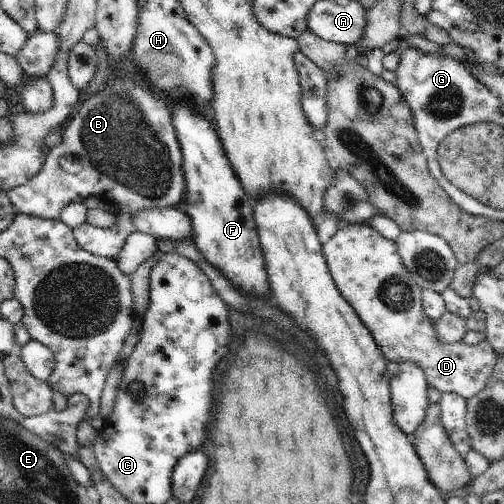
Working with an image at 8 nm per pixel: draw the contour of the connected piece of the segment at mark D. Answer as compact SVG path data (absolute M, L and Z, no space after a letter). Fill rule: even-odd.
M367 223L361 225L346 225L339 229L326 244L323 245L323 254L328 270L340 292L342 298L354 308L360 321L372 334L378 348L390 362L414 362L418 364L428 380L429 387L436 388L445 393L455 393L466 401L484 390L486 382L497 366L497 353L487 339L479 344L468 345L464 342L456 344L442 344L436 334L436 326L432 320L426 320L426 314L421 306L421 293L423 289L414 282L412 274L406 270L402 258L398 254L394 241L384 238L378 230L374 230Z

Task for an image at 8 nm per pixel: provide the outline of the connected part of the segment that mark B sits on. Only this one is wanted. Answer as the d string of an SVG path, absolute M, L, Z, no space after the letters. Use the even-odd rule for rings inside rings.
M115 71L108 78L105 88L96 92L96 95L91 96L76 109L64 126L62 142L48 150L40 172L27 184L7 193L19 213L44 219L59 219L66 206L72 202L85 201L88 197L95 197L109 204L128 204L132 210L120 211L116 224L110 228L94 227L86 222L73 230L74 239L82 250L114 260L122 250L126 238L136 231L132 224L132 216L138 210L182 207L185 199L186 182L182 172L182 152L173 126L172 113L166 105L169 101L163 95L158 95L156 90L150 90L150 84L145 78L143 82L136 81L134 76L138 74L140 72Z

